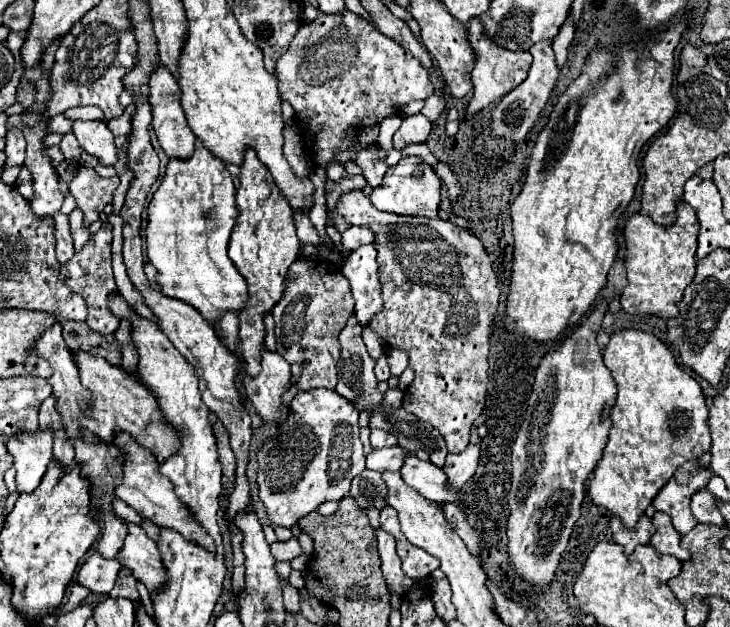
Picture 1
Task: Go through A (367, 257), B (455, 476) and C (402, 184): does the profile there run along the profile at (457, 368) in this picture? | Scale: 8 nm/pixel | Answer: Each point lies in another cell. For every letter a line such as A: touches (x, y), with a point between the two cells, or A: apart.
A: touches (379, 283)
B: touches (460, 451)
C: touches (397, 213)

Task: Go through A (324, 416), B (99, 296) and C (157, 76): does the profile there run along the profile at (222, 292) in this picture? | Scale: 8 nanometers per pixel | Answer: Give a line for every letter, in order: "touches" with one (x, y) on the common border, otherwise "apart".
A: apart
B: apart
C: touches (186, 157)

